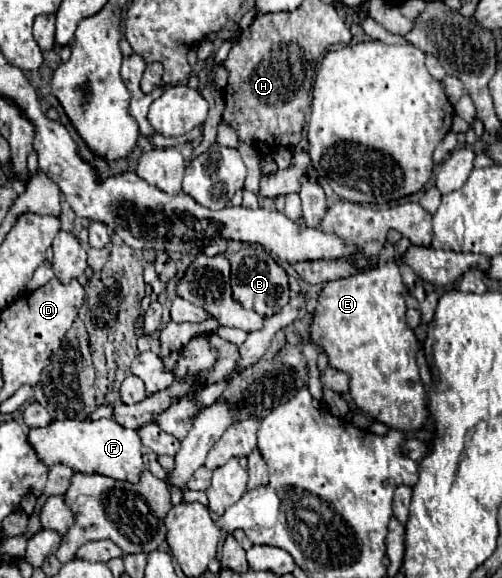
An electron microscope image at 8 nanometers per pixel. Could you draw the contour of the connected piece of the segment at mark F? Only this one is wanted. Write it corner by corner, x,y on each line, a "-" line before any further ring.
63,420
53,422
47,428
33,428
29,432
29,442
39,454
39,460
45,466
65,464
75,472
87,474
103,474
115,480
139,482
143,472
143,458
141,458
141,440
135,430
123,428
113,420

